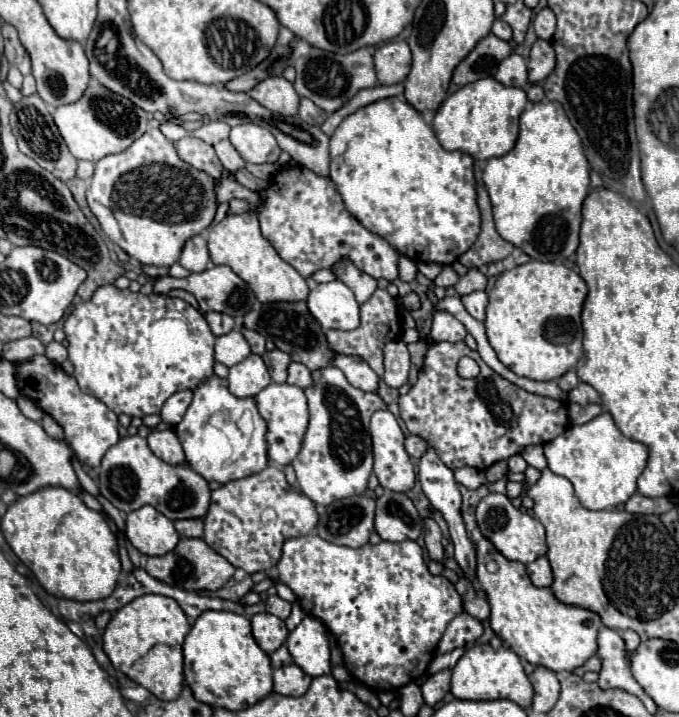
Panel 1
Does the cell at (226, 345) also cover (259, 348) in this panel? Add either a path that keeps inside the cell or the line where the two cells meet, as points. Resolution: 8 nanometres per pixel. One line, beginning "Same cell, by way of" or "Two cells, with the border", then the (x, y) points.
Two cells, with the border (239, 327), (241, 334), (243, 334), (245, 340), (247, 340), (247, 342), (249, 343), (252, 353)

